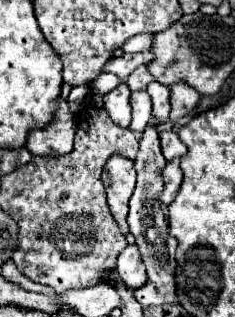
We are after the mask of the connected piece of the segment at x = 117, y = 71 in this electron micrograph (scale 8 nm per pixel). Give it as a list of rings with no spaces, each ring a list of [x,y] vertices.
[[[139,52],[139,54],[123,54],[123,56],[119,56],[119,58],[109,58],[107,60],[107,66],[103,66],[103,74],[115,74],[122,81],[126,81],[130,76],[131,72],[137,68],[137,66],[141,66],[141,64],[145,64],[145,62],[149,62],[153,56],[149,54],[149,52]]]

